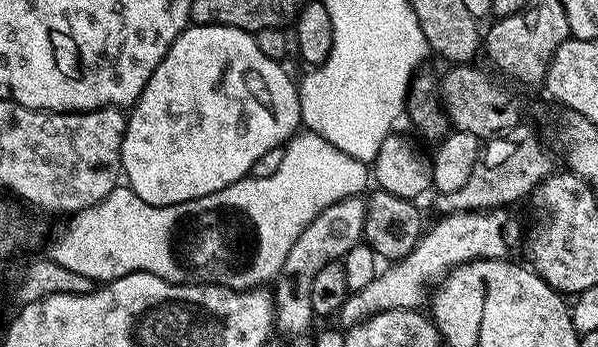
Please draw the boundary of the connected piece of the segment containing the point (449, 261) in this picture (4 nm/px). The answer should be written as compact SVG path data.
M495 208L491 212L452 212L442 215L441 221L422 235L411 254L382 267L365 289L349 293L335 317L336 323L348 330L364 325L368 316L377 318L387 310L424 309L424 304L426 307L430 303L431 289L444 280L451 269L472 260L506 259L510 255L509 248L515 247L517 239L523 236L520 222L511 213L504 208Z

